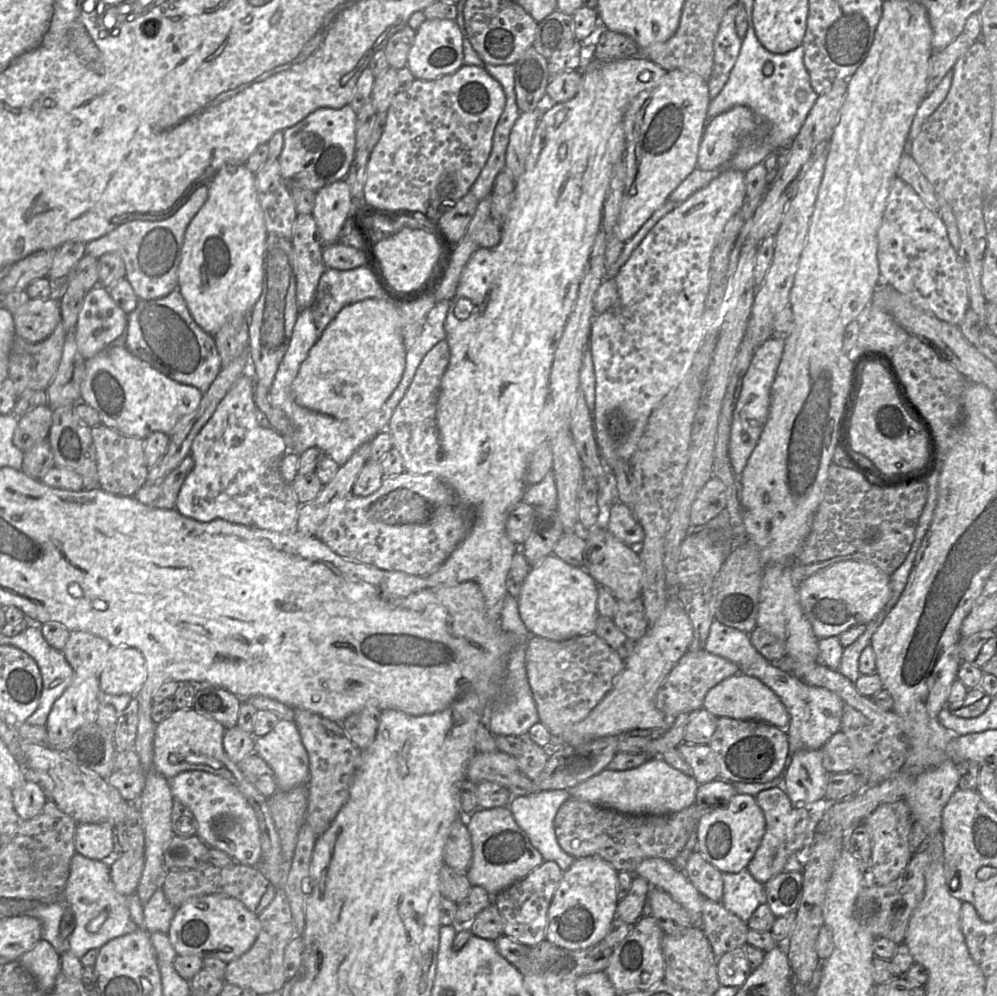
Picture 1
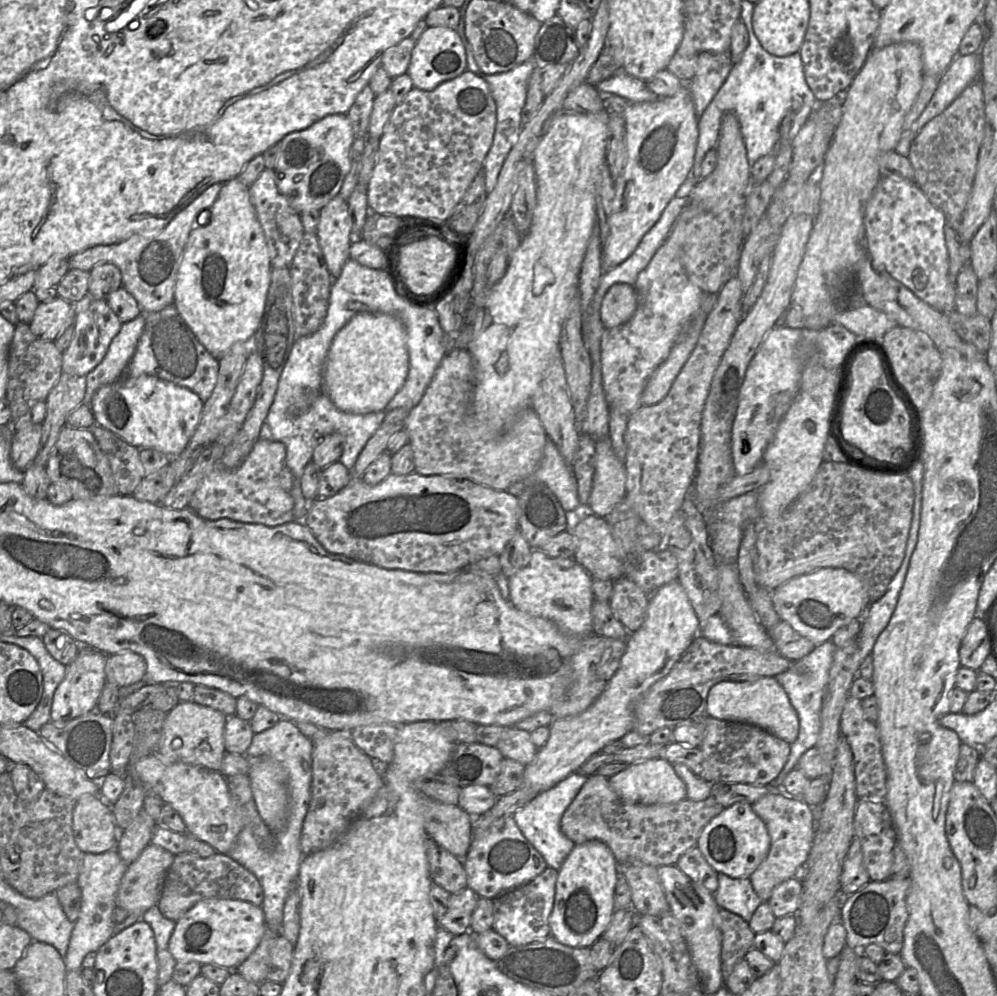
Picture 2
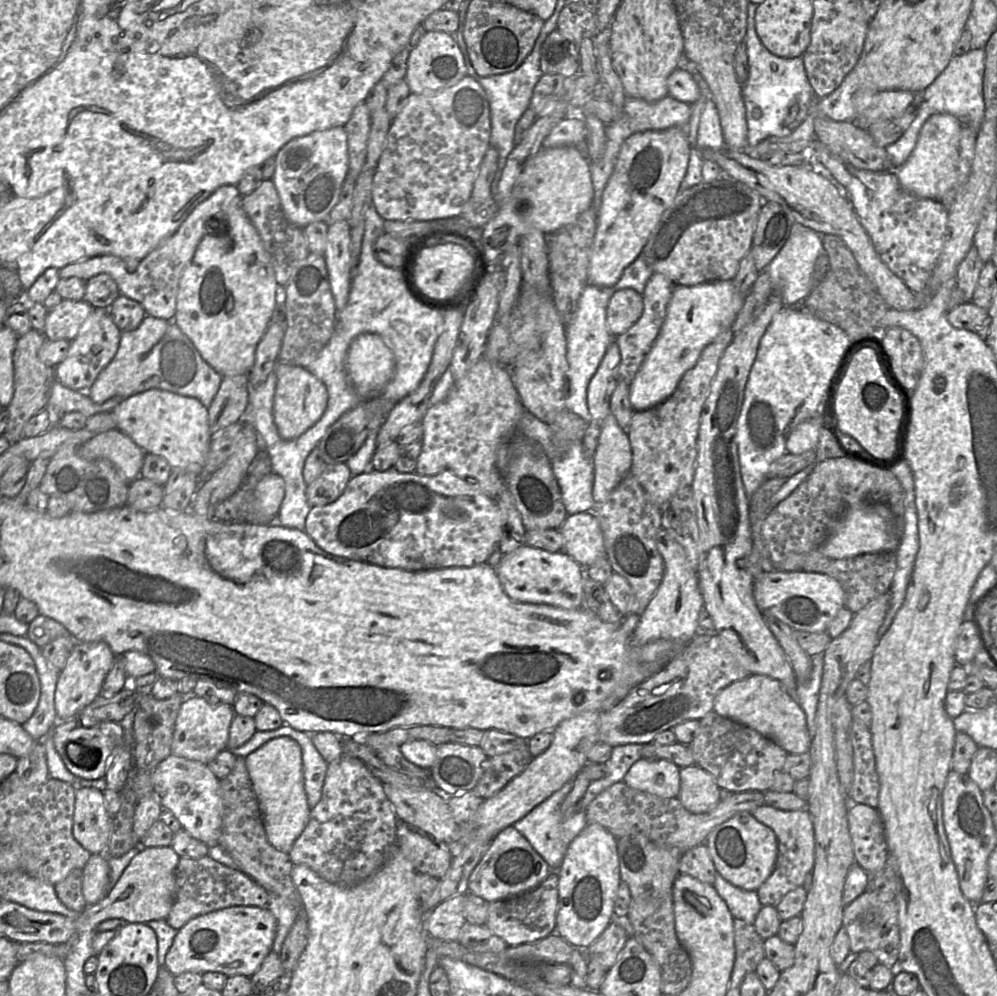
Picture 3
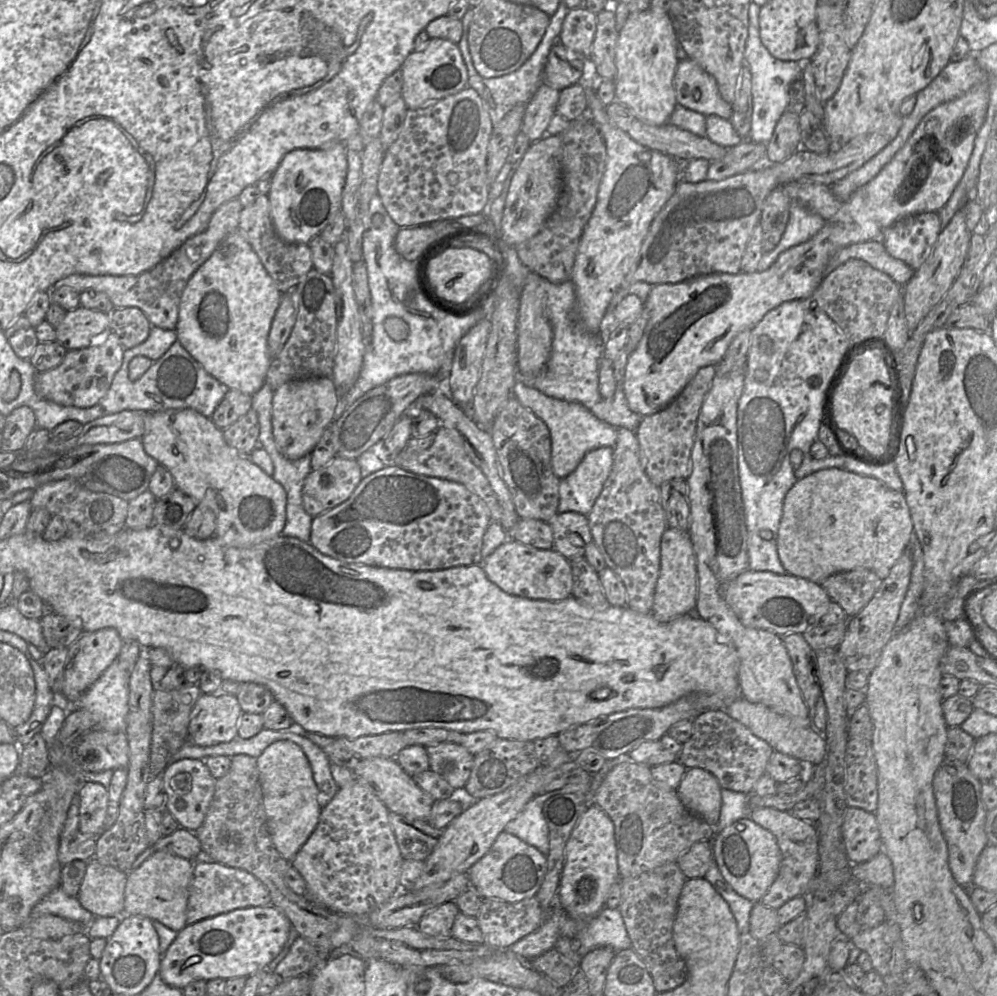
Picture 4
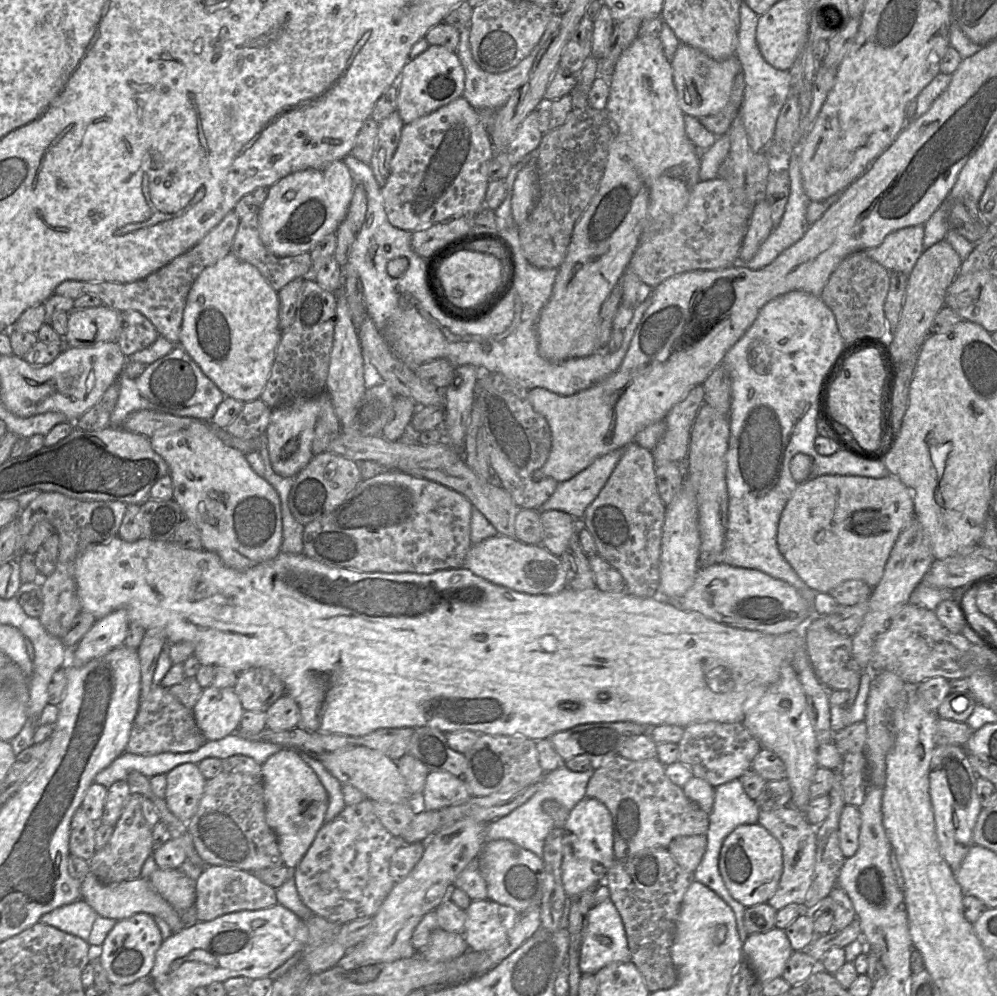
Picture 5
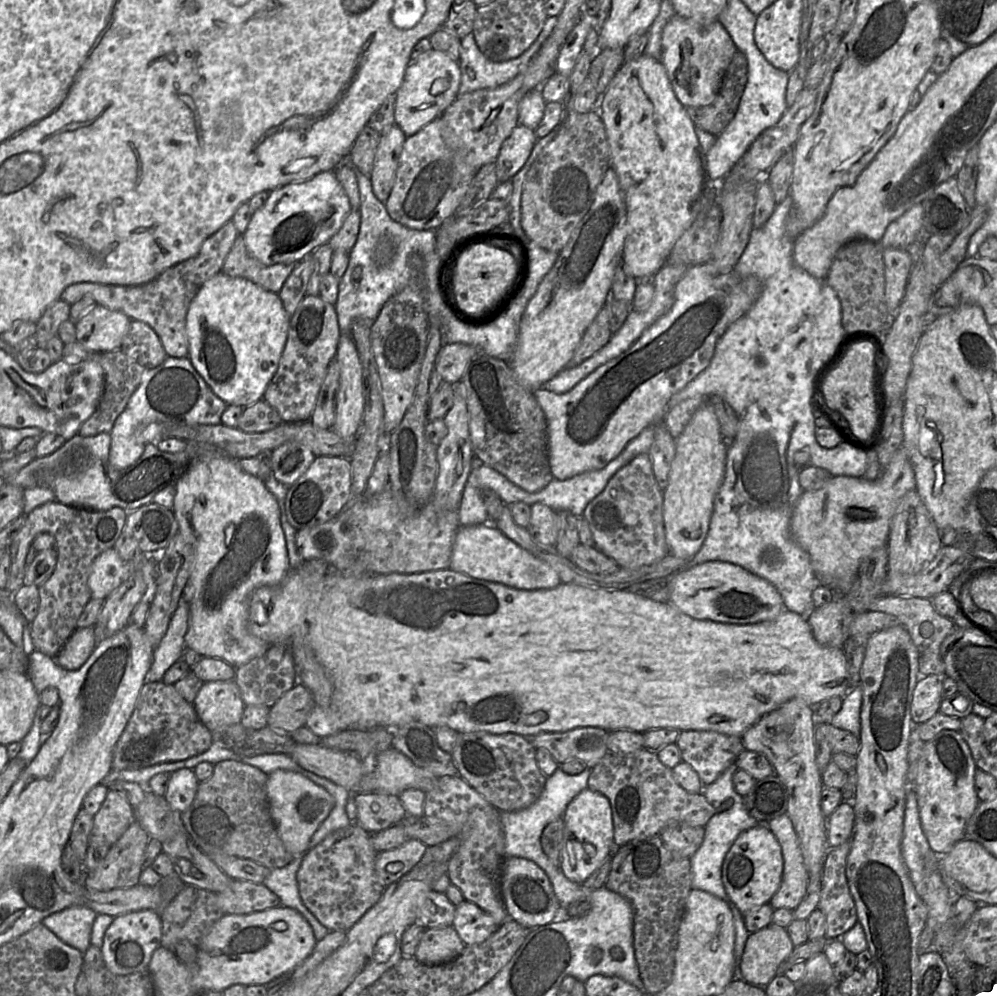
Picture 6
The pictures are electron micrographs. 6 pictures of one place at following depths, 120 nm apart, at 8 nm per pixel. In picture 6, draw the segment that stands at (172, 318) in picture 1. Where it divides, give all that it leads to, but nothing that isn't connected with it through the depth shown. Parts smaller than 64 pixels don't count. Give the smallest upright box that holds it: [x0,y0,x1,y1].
[109,356,227,468]

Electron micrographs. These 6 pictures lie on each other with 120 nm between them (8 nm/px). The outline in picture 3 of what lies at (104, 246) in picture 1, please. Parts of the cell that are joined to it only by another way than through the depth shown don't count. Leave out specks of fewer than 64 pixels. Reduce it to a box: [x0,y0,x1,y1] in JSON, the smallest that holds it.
[59,184,241,322]

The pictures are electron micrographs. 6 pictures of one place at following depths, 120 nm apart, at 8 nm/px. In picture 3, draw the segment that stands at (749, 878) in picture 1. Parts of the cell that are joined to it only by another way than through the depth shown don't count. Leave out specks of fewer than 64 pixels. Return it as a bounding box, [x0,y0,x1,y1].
[713,872,762,925]

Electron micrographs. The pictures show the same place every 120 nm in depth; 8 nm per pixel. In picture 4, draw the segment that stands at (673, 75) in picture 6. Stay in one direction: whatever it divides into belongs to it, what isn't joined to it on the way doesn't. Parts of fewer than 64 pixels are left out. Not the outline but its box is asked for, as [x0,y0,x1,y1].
[673,58,731,118]

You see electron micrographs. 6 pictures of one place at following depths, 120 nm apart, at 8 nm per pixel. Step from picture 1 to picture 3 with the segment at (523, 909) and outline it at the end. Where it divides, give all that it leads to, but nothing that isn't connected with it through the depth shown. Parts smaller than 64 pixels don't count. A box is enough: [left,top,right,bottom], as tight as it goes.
[485,872,558,946]

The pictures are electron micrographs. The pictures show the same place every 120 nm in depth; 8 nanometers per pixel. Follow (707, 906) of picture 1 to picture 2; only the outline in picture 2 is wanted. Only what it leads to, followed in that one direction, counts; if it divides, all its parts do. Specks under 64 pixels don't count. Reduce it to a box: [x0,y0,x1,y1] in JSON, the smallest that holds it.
[718,908,755,979]

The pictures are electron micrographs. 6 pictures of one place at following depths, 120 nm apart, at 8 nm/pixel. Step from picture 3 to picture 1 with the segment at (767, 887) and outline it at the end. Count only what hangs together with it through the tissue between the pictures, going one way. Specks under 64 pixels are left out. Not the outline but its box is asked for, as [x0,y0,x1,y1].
[748,787,817,885]

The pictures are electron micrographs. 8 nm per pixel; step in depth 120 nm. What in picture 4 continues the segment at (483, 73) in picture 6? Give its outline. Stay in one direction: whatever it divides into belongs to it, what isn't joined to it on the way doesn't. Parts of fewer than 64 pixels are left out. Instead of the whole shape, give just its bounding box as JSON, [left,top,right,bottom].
[458,2,569,127]

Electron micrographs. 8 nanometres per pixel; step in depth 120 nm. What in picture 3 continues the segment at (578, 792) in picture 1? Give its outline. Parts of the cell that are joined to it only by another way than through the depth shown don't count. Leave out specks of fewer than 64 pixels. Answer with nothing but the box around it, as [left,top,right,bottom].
[624,758,680,798]

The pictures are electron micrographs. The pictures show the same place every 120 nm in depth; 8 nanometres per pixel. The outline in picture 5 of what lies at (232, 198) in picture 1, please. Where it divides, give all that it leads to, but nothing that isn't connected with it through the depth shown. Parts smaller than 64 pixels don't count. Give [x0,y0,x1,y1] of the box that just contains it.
[179,253,282,403]

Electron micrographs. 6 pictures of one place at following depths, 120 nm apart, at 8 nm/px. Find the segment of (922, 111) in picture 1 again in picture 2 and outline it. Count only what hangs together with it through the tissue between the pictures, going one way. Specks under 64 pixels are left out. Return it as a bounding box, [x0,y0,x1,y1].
[894,52,981,157]

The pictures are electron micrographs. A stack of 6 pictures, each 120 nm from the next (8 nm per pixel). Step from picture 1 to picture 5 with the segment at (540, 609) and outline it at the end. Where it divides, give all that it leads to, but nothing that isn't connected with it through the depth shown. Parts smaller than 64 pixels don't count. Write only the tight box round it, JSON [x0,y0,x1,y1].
[463,535,567,595]

